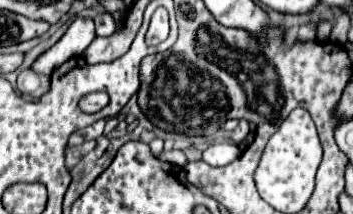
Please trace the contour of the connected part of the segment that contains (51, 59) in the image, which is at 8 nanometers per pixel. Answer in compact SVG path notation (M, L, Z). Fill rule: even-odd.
M77 17L71 27L67 29L67 33L61 37L59 43L55 43L49 51L45 51L35 63L33 63L33 71L43 73L43 75L51 75L59 65L63 65L65 61L69 61L71 57L79 57L83 55L83 51L89 47L89 43L95 39L95 25L93 19L85 19L85 17Z

